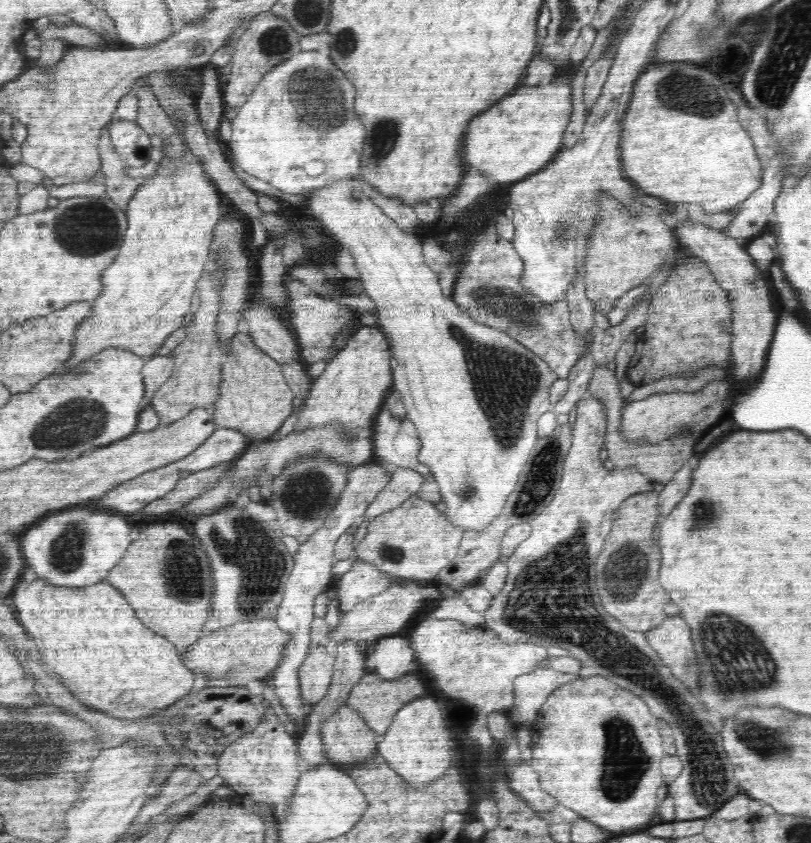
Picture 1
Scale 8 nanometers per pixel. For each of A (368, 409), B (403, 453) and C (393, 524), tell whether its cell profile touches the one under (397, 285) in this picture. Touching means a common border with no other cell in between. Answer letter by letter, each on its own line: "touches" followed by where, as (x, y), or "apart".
A: touches (387, 340)
B: touches (420, 443)
C: touches (451, 522)

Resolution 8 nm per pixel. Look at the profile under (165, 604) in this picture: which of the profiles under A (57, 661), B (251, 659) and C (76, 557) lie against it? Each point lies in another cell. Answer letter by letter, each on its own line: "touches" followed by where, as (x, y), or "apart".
A: touches (140, 618)
B: touches (192, 644)
C: touches (124, 553)

